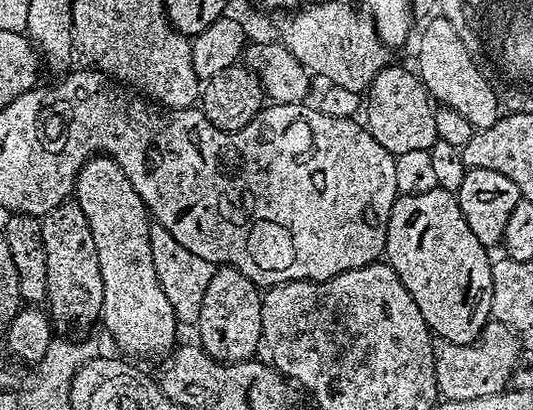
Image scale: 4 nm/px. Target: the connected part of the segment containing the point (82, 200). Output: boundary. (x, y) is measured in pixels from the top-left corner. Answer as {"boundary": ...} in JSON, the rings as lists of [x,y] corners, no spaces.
{"boundary":[[[95,155],[92,159],[85,160],[83,169],[77,174],[75,201],[79,209],[83,209],[87,225],[91,225],[91,237],[95,237],[95,253],[99,253],[99,273],[103,273],[103,309],[100,322],[105,323],[110,337],[122,351],[118,351],[122,356],[138,355],[141,359],[153,359],[156,355],[168,356],[178,342],[176,339],[179,324],[175,309],[171,309],[171,301],[163,291],[163,285],[159,285],[155,261],[151,261],[151,216],[139,193],[135,193],[135,185],[127,181],[127,173],[119,169],[115,160],[110,159],[108,155]]]}

